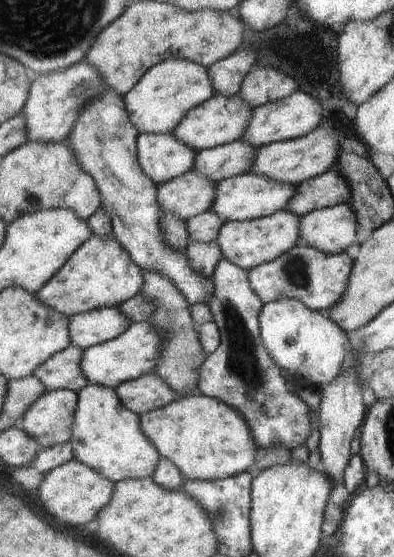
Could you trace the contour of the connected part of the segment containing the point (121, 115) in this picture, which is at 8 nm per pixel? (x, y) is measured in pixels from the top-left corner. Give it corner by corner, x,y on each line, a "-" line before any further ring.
105,88
99,96
87,100
68,139
81,168
95,178
95,184
102,192
102,207
111,216
114,234
122,247
131,253
135,264
169,277
186,297
188,304
205,303
213,294
214,283
191,268
185,251
179,252
166,243
160,223
158,185
143,172
142,164
139,164
139,135
139,129
131,124
125,97
113,88

